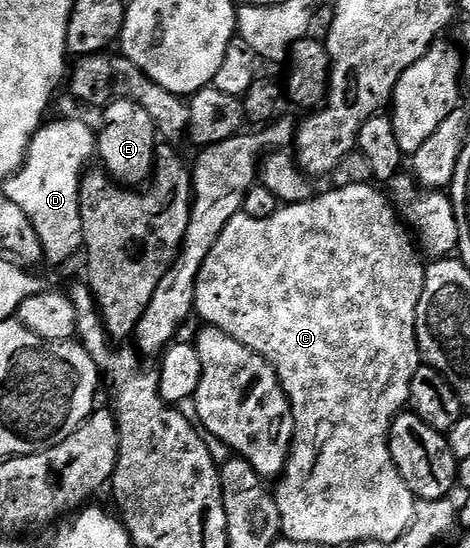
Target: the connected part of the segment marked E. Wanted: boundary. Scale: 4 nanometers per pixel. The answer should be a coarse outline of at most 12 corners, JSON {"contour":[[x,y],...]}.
{"contour":[[137,101],[104,106],[96,156],[122,187],[152,178],[159,134]]}

